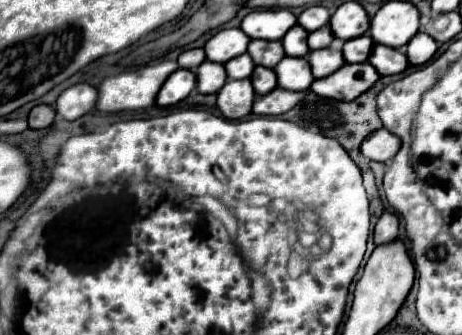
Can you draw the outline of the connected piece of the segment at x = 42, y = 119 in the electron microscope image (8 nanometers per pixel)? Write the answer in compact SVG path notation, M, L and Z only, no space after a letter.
M36 105L30 111L28 125L30 129L46 129L54 123L54 117L56 117L56 109L52 105Z

